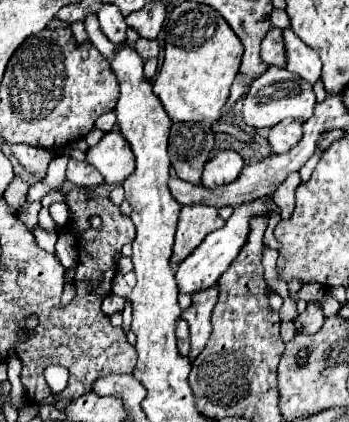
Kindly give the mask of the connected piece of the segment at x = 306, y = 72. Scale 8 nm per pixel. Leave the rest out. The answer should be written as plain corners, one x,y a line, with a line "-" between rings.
283,30
283,40
287,48
287,70
309,82
311,86
321,78
321,60
313,48
307,48
291,30

